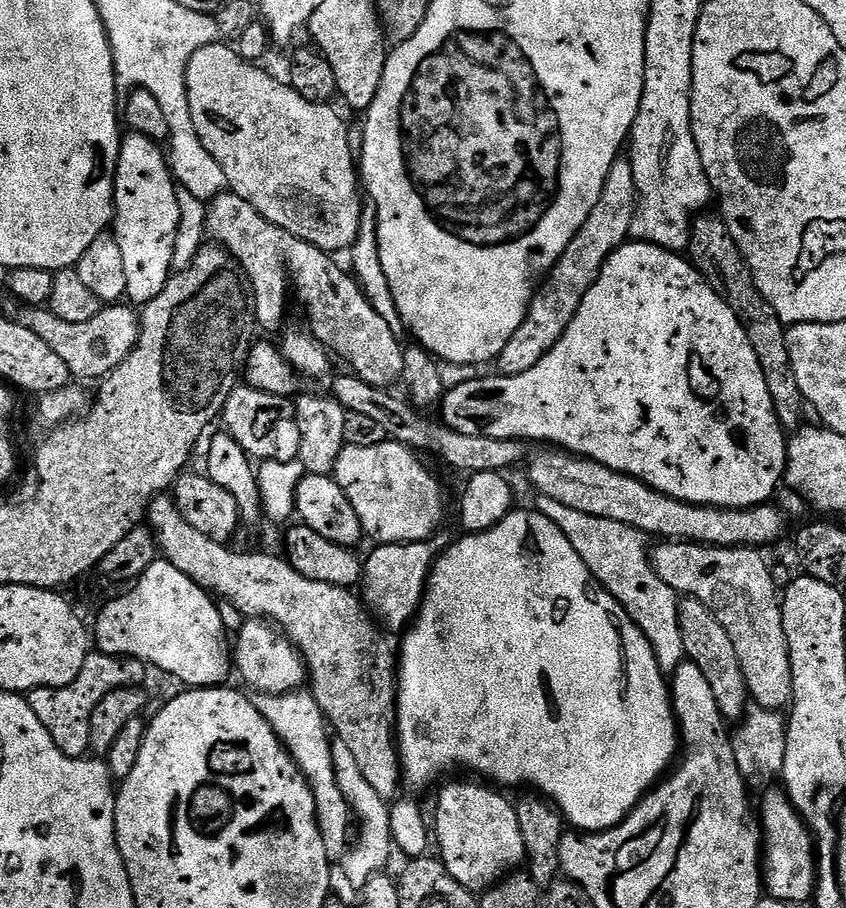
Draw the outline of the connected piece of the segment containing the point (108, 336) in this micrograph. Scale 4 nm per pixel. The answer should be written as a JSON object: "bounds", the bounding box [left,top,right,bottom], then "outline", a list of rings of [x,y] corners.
{"bounds":[2,298,140,382],"outline":[[[8,298],[2,312],[8,319],[15,320],[18,326],[26,326],[26,330],[32,330],[38,338],[42,338],[42,342],[46,342],[46,346],[50,346],[50,350],[54,350],[54,354],[58,354],[58,358],[62,358],[62,362],[66,362],[69,377],[80,382],[88,382],[84,380],[96,382],[109,376],[131,354],[136,345],[136,339],[140,333],[140,318],[135,311],[131,312],[131,310],[133,311],[131,307],[128,307],[128,309],[123,308],[124,306],[123,303],[116,302],[111,306],[101,307],[100,312],[94,314],[94,318],[90,318],[90,322],[74,322],[73,324],[58,318],[47,307],[30,308],[27,304],[22,304],[15,298]]]}

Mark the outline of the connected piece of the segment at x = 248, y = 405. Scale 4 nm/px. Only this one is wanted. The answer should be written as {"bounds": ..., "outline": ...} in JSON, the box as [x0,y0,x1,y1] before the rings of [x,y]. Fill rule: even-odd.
{"bounds":[222,386,300,462],"outline":[[[237,386],[224,403],[222,424],[245,454],[256,462],[290,462],[300,455],[300,431],[296,406],[289,397],[266,394],[247,386]]]}

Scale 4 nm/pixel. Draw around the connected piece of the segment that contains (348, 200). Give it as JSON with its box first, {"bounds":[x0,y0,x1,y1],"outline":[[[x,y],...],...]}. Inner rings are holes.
{"bounds":[186,43,363,254],"outline":[[[227,43],[202,46],[202,50],[190,58],[186,90],[194,130],[198,130],[202,146],[210,150],[210,158],[222,166],[228,188],[238,198],[250,202],[262,218],[274,222],[274,226],[294,234],[299,240],[318,246],[323,252],[337,254],[343,248],[344,251],[351,249],[359,236],[363,210],[358,164],[350,150],[349,125],[344,125],[343,118],[332,109],[331,103],[315,104],[302,98],[291,83],[275,80],[270,73],[258,68],[260,66],[244,60],[235,47],[227,48],[224,44]]]}

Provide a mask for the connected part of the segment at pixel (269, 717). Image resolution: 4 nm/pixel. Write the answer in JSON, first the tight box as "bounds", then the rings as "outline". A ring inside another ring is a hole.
{"bounds":[253,692,352,865],"outline":[[[295,692],[282,695],[257,693],[253,704],[260,714],[271,724],[276,736],[283,742],[287,751],[294,758],[308,784],[315,794],[316,821],[325,843],[326,858],[329,864],[339,865],[349,846],[348,830],[352,826],[352,813],[343,799],[332,766],[331,735],[327,720],[321,707],[311,693]]]}

